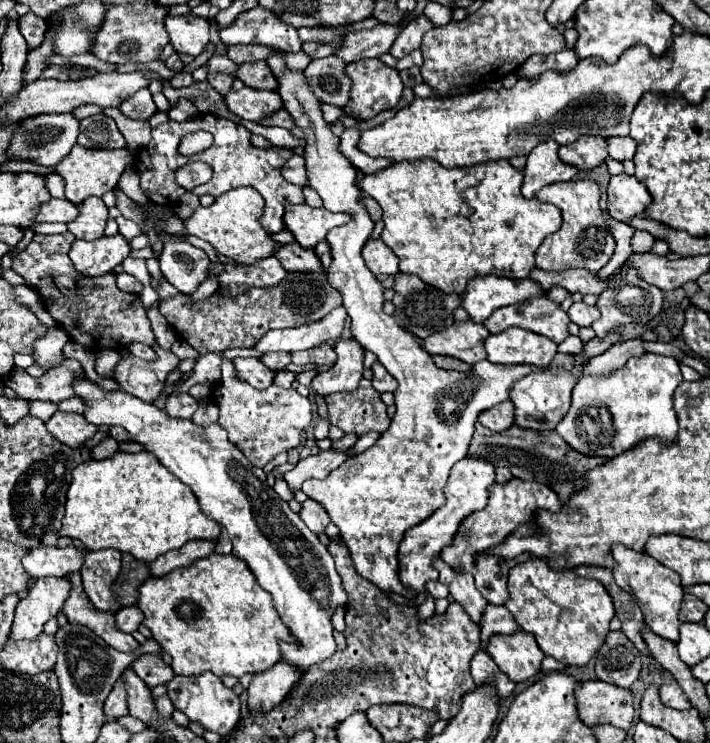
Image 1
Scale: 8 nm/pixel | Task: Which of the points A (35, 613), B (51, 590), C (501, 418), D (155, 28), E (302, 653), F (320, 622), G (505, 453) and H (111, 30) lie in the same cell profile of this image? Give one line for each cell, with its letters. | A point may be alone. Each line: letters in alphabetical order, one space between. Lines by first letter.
A B
C
D H
E F
G

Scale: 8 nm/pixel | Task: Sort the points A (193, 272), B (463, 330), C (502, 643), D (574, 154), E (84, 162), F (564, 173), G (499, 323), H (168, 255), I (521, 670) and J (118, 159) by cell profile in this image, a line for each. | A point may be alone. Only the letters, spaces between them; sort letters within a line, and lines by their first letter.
A H
B
C I
D
E J
F
G

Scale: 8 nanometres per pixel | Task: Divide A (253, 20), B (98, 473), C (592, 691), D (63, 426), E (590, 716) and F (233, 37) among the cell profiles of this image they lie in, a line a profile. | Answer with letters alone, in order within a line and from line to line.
A F
B
C E
D

